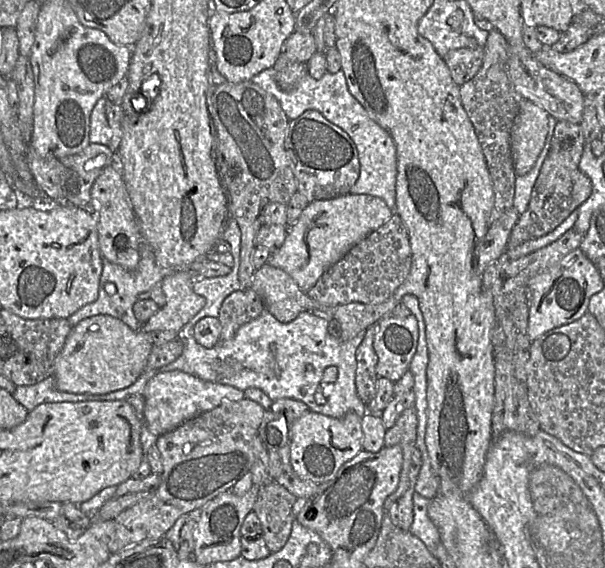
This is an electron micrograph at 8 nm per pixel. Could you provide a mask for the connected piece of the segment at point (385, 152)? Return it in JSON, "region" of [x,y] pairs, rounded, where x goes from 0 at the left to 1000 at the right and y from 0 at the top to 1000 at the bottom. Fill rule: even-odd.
{"region":[[[446,118],[428,127],[415,141],[461,178],[479,213],[494,206],[506,194],[519,192],[527,195],[542,213],[569,229],[587,252],[595,285],[595,306],[580,331],[579,342],[626,347],[651,373],[656,312],[655,255],[645,236],[610,206],[605,194],[579,164],[567,123],[564,121],[557,129],[540,125],[529,139],[519,139],[507,129],[479,160],[463,157],[453,132],[455,123]]]}

